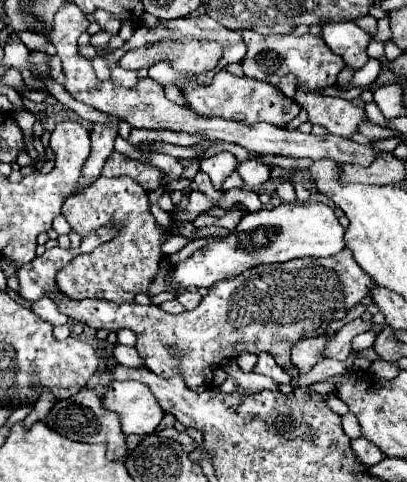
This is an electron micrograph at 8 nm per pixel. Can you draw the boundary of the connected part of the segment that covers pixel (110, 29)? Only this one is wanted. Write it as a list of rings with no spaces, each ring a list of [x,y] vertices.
[[[95,11],[93,17],[95,17],[95,21],[99,23],[101,31],[107,31],[107,33],[111,33],[111,35],[117,35],[117,33],[119,33],[121,23],[119,23],[111,13],[107,13],[107,11]]]

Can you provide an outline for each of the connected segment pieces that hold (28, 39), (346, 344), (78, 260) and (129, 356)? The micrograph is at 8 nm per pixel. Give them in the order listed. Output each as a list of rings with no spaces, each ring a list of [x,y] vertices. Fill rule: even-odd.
[[[22,31],[18,33],[18,36],[31,51],[45,51],[50,56],[56,54],[54,45],[50,41],[45,40],[45,37],[41,34],[32,31]]]
[[[353,319],[351,323],[343,325],[325,345],[323,349],[323,357],[331,357],[331,359],[339,359],[345,361],[349,357],[349,351],[352,351],[352,341],[355,335],[371,329],[373,323],[365,323],[363,319]]]
[[[99,177],[87,191],[69,197],[63,203],[63,215],[79,235],[89,235],[111,223],[121,227],[121,233],[115,239],[99,245],[91,253],[75,257],[59,271],[57,285],[65,295],[73,299],[95,297],[113,303],[133,303],[137,293],[147,293],[149,283],[159,271],[159,261],[163,257],[161,243],[169,231],[155,223],[147,207],[147,193],[137,181],[131,177]]]
[[[115,345],[113,347],[113,357],[121,363],[121,365],[127,365],[127,367],[141,367],[143,361],[141,357],[137,355],[135,347],[123,347],[123,345]]]

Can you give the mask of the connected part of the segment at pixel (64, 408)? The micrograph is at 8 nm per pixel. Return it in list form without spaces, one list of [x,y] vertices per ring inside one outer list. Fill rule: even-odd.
[[[81,389],[77,395],[73,395],[71,399],[63,399],[59,401],[49,415],[43,419],[43,423],[51,429],[55,429],[57,433],[81,441],[81,443],[105,443],[107,445],[107,457],[109,459],[127,459],[127,445],[125,445],[125,435],[121,431],[121,423],[117,413],[107,411],[101,403],[101,397],[93,391],[93,389]]]

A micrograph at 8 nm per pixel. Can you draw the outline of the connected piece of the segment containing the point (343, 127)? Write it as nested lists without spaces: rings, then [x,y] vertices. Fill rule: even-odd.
[[[295,91],[295,101],[307,111],[309,121],[323,125],[331,135],[351,137],[357,133],[357,125],[365,121],[365,113],[343,97],[327,97],[319,91]]]

